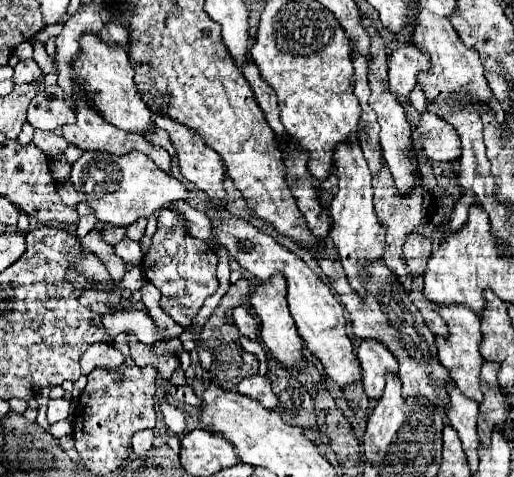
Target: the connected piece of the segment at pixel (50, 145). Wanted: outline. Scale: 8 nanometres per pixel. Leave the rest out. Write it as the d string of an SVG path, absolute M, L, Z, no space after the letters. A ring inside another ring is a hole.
M39 129L35 130L33 143L40 148L40 150L44 150L44 154L50 156L50 158L52 158L56 152L68 148L68 142L66 142L62 136L56 136L53 131L41 131Z

